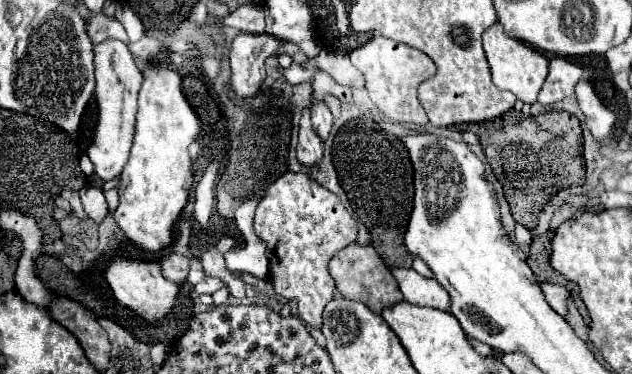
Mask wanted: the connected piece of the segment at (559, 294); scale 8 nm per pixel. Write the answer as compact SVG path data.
M542 283L540 287L542 287L542 291L544 291L546 301L552 305L552 309L566 319L566 317L568 317L568 305L566 305L566 303L568 303L568 297L572 295L570 287L552 285L552 283Z

